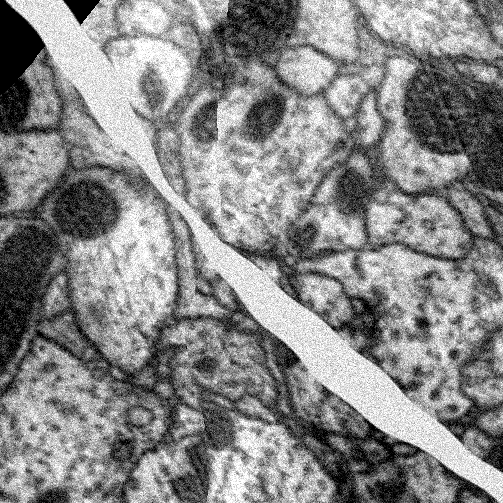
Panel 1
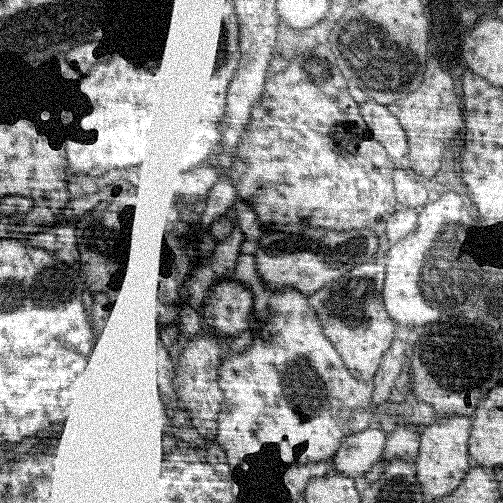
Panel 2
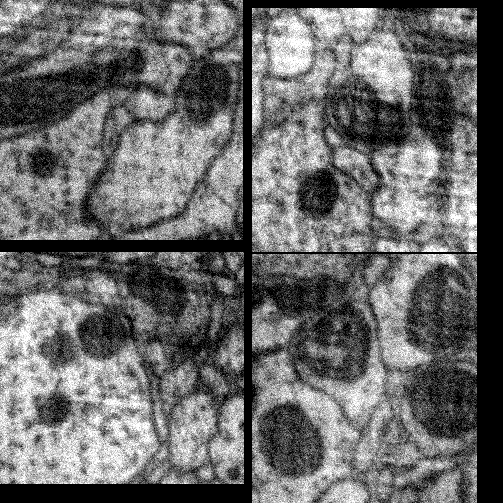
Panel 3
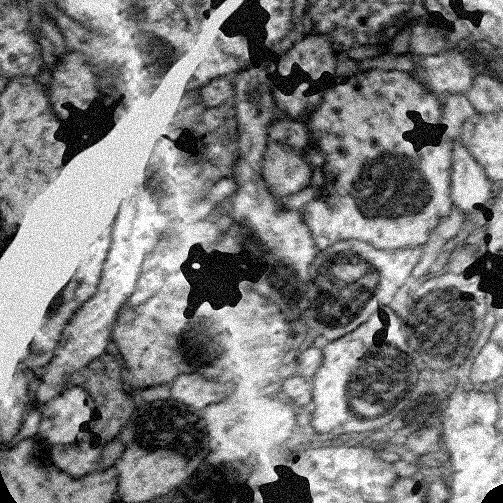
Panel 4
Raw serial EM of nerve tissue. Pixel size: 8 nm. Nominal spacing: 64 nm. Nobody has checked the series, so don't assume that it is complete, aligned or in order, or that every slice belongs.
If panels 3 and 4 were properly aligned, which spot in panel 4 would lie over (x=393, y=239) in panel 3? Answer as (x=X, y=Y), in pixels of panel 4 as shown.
(x=289, y=400)

